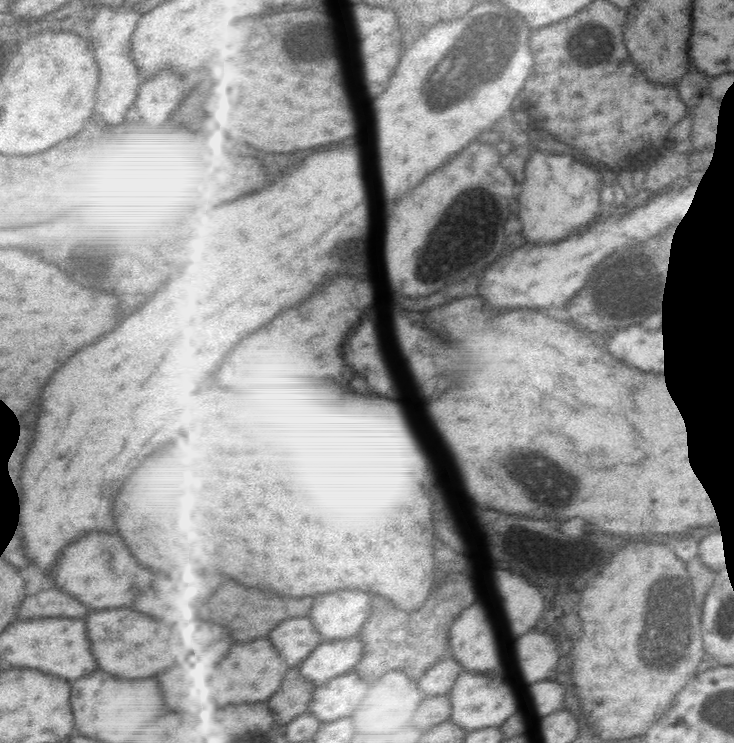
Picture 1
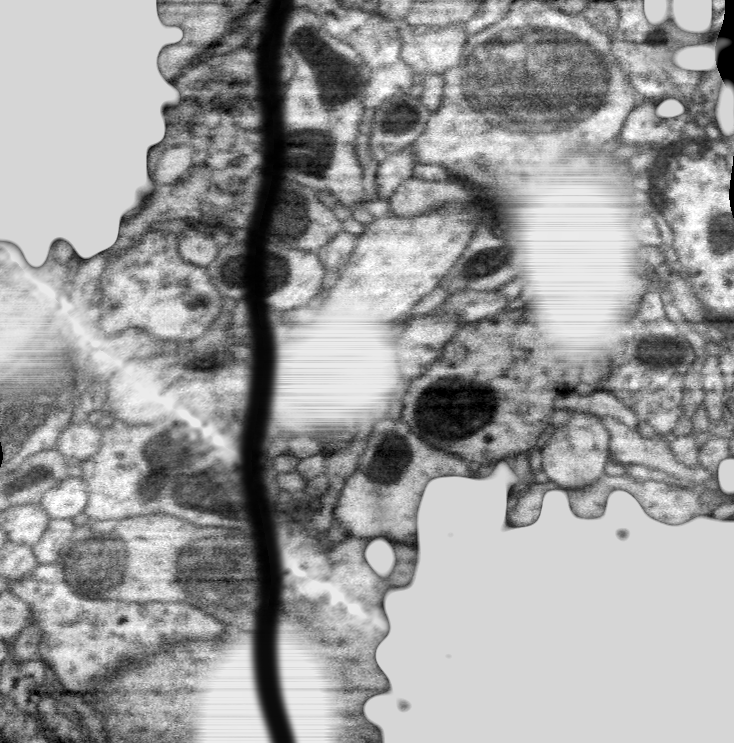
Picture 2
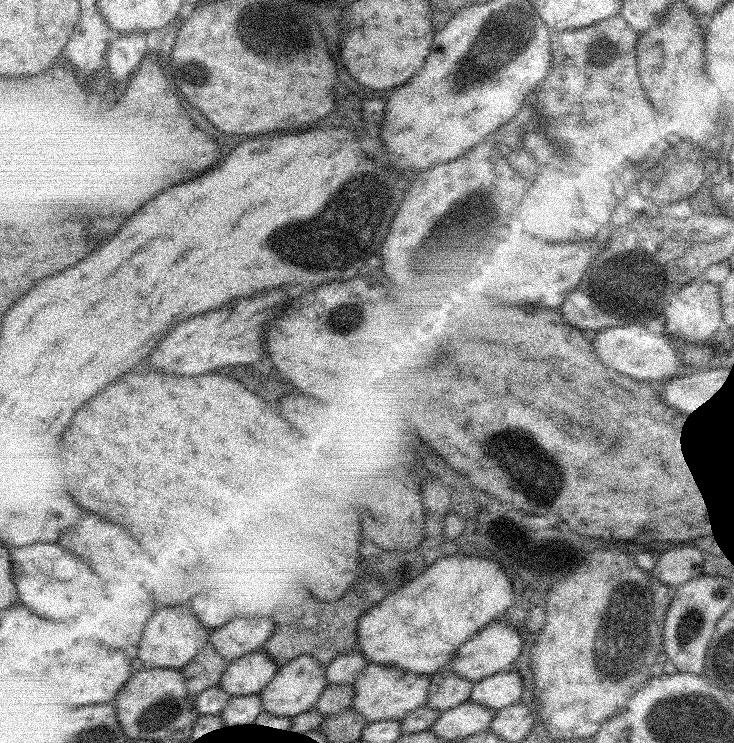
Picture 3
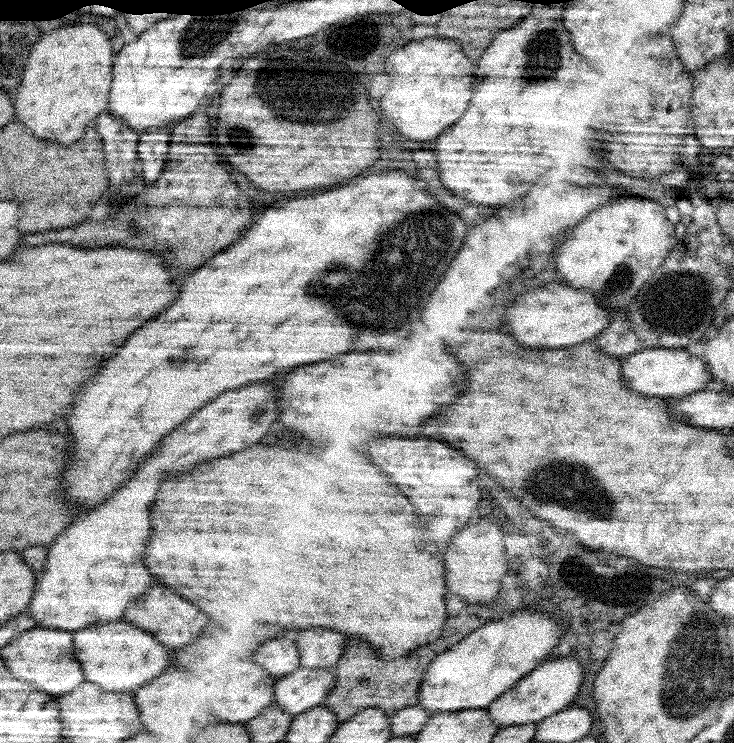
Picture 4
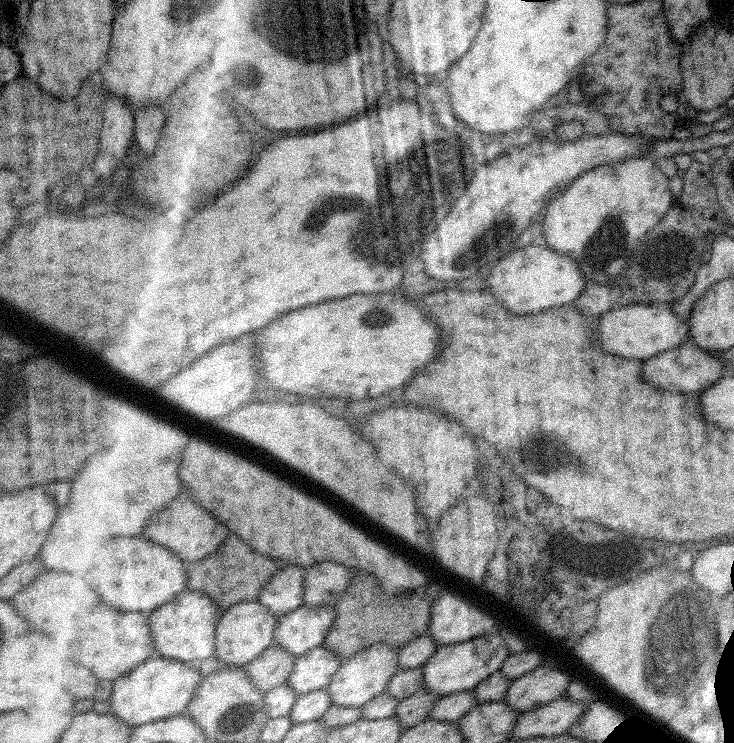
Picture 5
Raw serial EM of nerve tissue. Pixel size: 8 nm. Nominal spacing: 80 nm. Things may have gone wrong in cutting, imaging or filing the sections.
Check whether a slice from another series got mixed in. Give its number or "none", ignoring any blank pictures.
2

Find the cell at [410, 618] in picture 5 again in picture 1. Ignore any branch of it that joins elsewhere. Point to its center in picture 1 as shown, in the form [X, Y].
[412, 642]

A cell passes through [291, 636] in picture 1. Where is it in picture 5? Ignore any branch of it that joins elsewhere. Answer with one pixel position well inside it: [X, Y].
[284, 593]

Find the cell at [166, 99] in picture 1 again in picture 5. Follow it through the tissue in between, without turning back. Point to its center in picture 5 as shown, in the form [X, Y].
[149, 123]

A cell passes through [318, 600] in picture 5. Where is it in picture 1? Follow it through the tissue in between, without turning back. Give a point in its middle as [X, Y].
[339, 616]

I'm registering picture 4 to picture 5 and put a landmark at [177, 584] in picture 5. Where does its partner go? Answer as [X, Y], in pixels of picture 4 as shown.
[155, 667]

